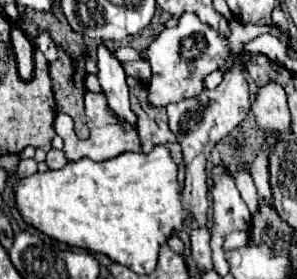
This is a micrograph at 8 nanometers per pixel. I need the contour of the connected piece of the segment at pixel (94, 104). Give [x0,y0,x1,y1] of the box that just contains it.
[54,92,140,162]

